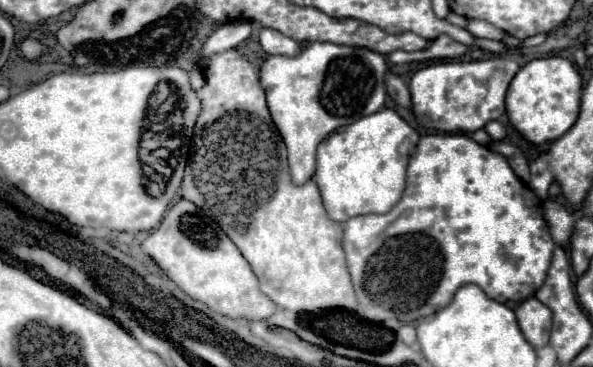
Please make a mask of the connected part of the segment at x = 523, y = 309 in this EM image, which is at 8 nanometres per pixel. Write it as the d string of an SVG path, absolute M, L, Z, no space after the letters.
M536 296L526 298L516 308L516 318L518 318L524 338L534 348L542 348L548 344L550 328L552 328L552 312Z

